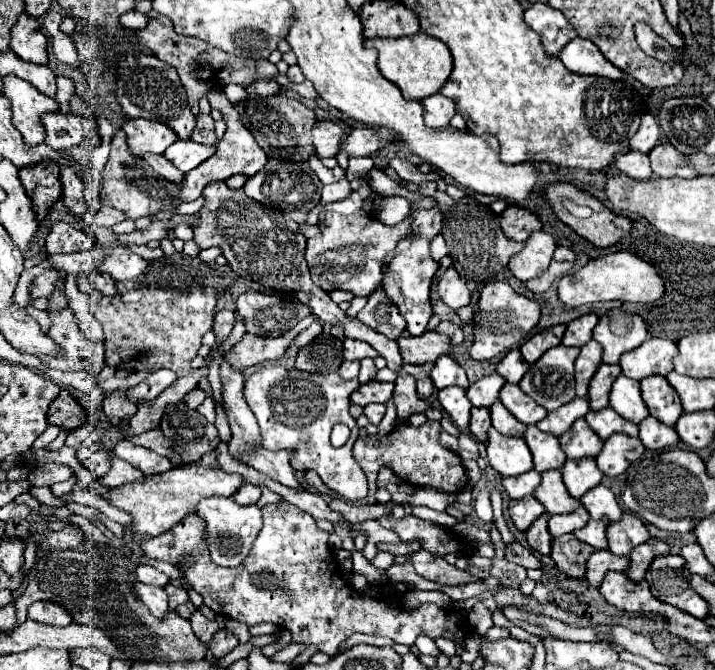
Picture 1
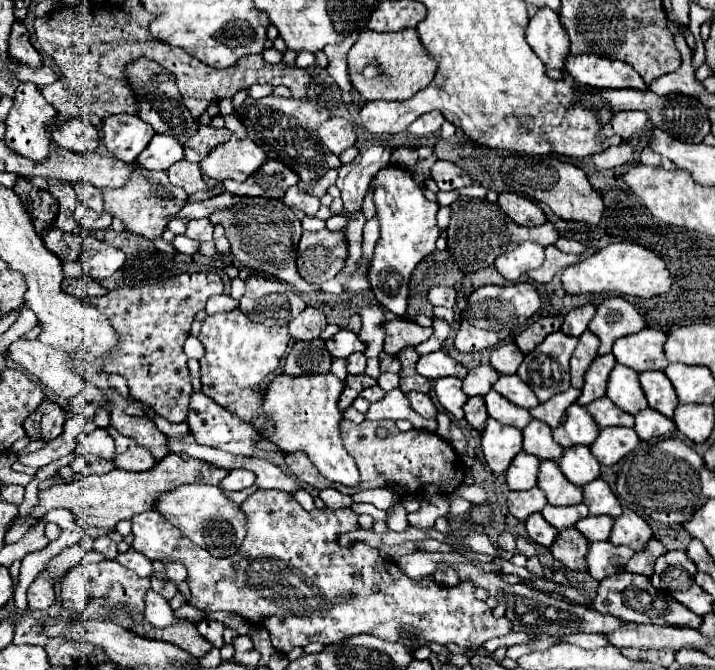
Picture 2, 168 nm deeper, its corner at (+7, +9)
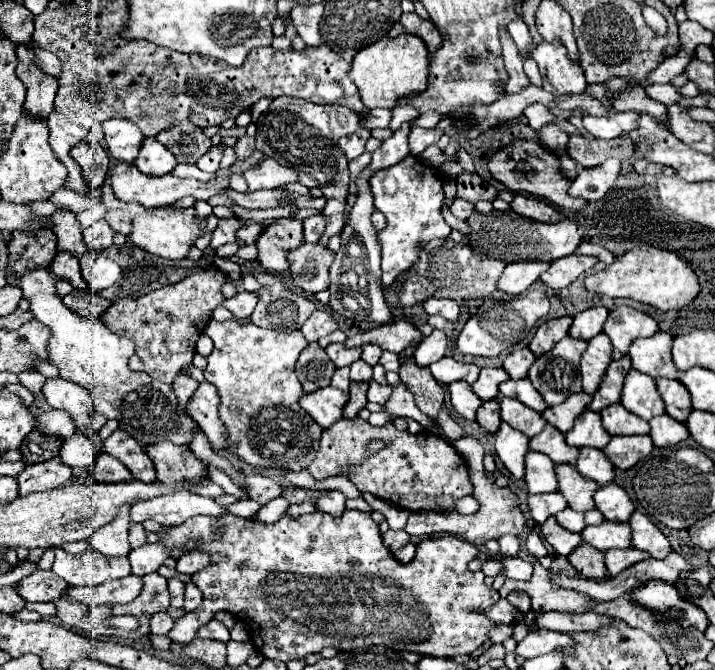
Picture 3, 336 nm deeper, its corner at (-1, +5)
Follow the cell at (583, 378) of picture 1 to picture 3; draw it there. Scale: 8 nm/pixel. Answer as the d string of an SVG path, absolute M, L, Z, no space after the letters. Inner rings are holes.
M600 332L598 336L594 336L588 342L588 348L586 348L586 352L582 354L582 360L580 360L582 390L586 394L594 394L596 392L596 388L602 382L602 376L604 376L610 360L612 360L610 338L604 332Z

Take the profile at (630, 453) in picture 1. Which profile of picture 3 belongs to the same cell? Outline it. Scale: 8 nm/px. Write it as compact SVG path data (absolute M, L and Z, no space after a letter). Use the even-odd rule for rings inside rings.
M612 436L612 440L604 448L604 454L616 468L628 470L638 460L646 458L652 448L654 444L650 436Z

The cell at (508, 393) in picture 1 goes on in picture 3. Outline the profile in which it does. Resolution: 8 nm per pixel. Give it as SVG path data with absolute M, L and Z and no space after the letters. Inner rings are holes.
M528 378L522 380L506 380L500 386L500 394L508 396L508 398L516 398L522 404L530 406L536 412L542 412L546 408L546 402L542 400L542 396L536 392L536 388L532 386L532 382Z

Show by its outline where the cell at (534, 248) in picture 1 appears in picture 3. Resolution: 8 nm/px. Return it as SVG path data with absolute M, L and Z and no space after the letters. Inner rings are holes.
M534 260L506 264L506 268L498 280L498 288L512 294L512 296L518 296L532 282L536 282L540 278L540 274L548 270L548 266L550 266L548 262L534 262Z

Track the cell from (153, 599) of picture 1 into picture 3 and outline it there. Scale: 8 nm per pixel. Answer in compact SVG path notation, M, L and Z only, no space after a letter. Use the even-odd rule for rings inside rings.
M158 612L150 620L152 634L168 634L174 628L174 618L168 612Z

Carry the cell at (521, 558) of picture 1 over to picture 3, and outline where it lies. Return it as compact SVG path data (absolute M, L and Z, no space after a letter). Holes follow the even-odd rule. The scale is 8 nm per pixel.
M532 532L532 534L528 536L526 546L528 546L528 552L530 552L532 556L536 556L536 558L544 558L544 556L548 554L548 550L546 550L542 538L540 538L536 532Z

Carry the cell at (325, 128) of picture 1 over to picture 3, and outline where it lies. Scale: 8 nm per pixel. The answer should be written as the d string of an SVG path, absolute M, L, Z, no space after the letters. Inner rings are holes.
M362 126L362 128L358 128L354 134L342 136L342 138L338 140L338 146L342 148L342 152L346 154L348 160L354 160L354 158L358 158L358 156L364 152L364 144L366 144L368 136L370 136L368 130Z

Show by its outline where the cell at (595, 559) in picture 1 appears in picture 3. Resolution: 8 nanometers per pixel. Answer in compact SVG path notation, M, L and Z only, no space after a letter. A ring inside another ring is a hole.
M610 548L610 552L606 552L606 570L608 576L618 576L622 570L630 568L632 564L650 558L646 552L640 552L636 548L626 548L626 550L618 550L618 548Z

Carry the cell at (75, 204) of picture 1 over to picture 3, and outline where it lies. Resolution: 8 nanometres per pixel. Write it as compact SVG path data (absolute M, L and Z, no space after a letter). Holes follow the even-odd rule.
M56 210L50 220L54 222L54 232L58 236L58 250L68 250L72 254L82 256L88 248L84 242L82 226L74 212L68 210Z

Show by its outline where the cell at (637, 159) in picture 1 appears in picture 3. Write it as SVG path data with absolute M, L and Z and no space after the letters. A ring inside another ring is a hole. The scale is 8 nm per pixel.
M610 158L594 168L584 168L574 178L570 186L570 194L580 196L588 202L596 202L604 198L604 194L612 188L614 180L618 178L618 172L620 172L620 160L616 158Z

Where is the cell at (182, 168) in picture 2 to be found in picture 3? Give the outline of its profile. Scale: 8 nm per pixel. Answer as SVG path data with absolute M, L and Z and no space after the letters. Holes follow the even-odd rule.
M222 190L222 196L228 196L234 204L242 208L276 208L280 200L286 200L286 190L260 190L260 192L236 192Z

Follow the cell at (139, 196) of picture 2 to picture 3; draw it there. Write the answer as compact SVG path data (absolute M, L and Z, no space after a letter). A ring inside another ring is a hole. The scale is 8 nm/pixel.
M160 208L160 210L146 210L144 214L136 216L132 220L132 232L130 240L160 258L170 258L170 260L182 260L188 254L188 248L194 244L194 240L200 236L204 222L194 222L194 210L184 208L184 210L174 210L174 208Z

